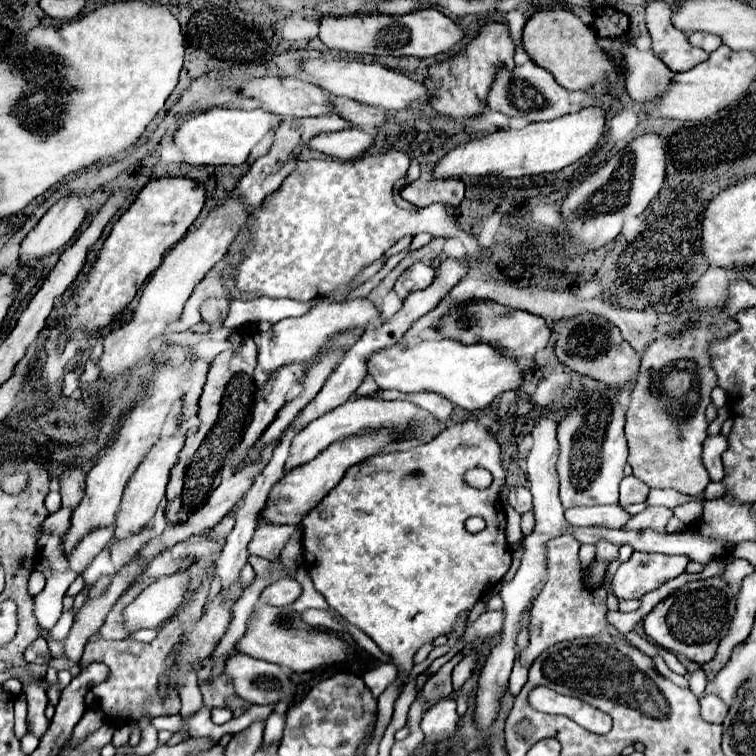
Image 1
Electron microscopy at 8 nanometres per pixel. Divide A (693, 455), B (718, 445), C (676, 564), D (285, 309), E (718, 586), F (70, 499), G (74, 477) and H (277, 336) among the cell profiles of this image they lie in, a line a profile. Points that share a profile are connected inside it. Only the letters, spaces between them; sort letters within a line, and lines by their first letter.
A
B
C
D
E
F G
H

